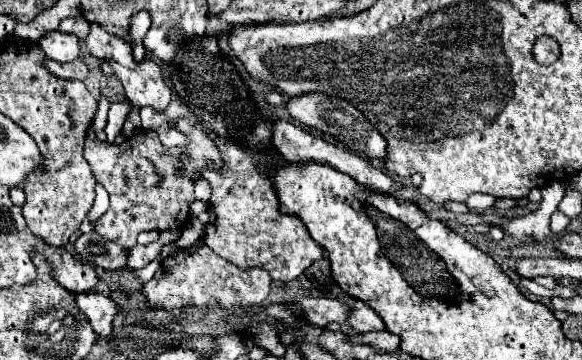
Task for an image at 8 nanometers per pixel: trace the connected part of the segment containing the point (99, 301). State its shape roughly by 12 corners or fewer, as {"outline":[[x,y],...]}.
{"outline":[[99,293],[75,295],[97,337],[113,339],[115,301]]}

